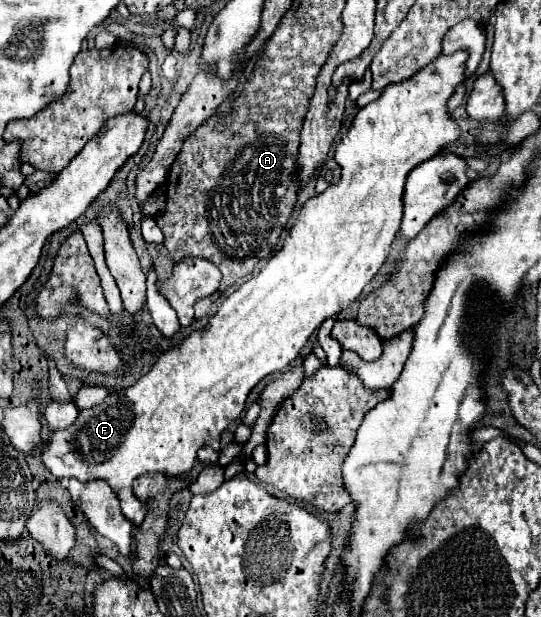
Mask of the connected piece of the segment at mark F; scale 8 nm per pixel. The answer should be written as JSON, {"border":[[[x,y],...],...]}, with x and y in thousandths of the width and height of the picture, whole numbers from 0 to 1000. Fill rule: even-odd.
{"border":[[[850,79],[835,89],[810,89],[799,102],[791,102],[787,109],[780,109],[773,118],[765,118],[758,128],[736,135],[736,138],[721,138],[706,147],[706,154],[688,164],[680,173],[665,177],[662,186],[654,190],[654,199],[651,206],[643,209],[643,216],[632,222],[632,229],[625,232],[621,238],[621,251],[617,251],[617,261],[628,267],[632,274],[632,290],[628,290],[628,300],[621,303],[610,303],[606,310],[599,310],[595,316],[584,316],[577,323],[569,323],[562,329],[562,335],[555,339],[551,345],[551,355],[543,358],[540,371],[532,374],[529,387],[525,387],[525,397],[518,407],[510,407],[510,413],[499,417],[499,423],[492,426],[492,433],[466,452],[458,452],[455,459],[447,459],[429,478],[421,478],[421,485],[410,491],[410,498],[403,501],[403,507],[388,517],[388,524],[373,533],[373,536],[359,536],[351,546],[344,546],[340,553],[333,553],[325,562],[318,562],[314,569],[307,569],[303,575],[292,579],[292,585],[285,588],[285,595],[277,598],[274,608],[259,611],[259,618],[251,618],[244,627],[237,630],[226,630],[222,637],[207,637],[200,640],[189,653],[181,653],[177,660],[166,660],[166,663],[155,663],[144,669],[140,682],[122,692],[118,699],[96,699],[92,702],[92,712],[74,724],[74,737],[78,737],[78,750],[92,757],[96,770],[107,773],[107,776],[126,776],[126,773],[140,773],[144,780],[159,783],[166,776],[192,776],[203,783],[203,789],[211,793],[211,799],[218,802],[222,809],[222,822],[226,822],[226,831],[233,835],[237,844],[259,851],[270,838],[270,818],[259,815],[248,799],[244,799],[244,780],[248,773],[259,773],[259,770],[270,770],[270,767],[281,767],[281,763],[296,763],[296,767],[307,767],[307,770],[336,770],[344,763],[351,763],[351,757],[359,754],[362,747],[362,731],[373,724],[373,721],[403,721],[407,724],[407,705],[410,699],[444,676],[444,669],[451,666],[451,653],[455,653],[455,643],[458,637],[466,634],[466,627],[492,608],[506,605],[506,601],[521,601],[529,598],[551,575],[555,569],[562,566],[562,559],[569,556],[573,543],[584,536],[584,530],[595,527],[599,517],[628,507],[632,501],[647,498],[658,481],[669,475],[673,462],[699,442],[699,436],[706,433],[717,407],[721,407],[721,397],[725,391],[732,387],[736,381],[736,371],[739,371],[739,358],[743,358],[743,313],[747,313],[747,297],[750,297],[750,287],[754,280],[773,271],[784,258],[795,258],[799,251],[806,251],[813,241],[835,235],[839,229],[850,225],[854,212],[843,199],[824,199],[832,193],[832,183],[828,183],[828,160],[839,154],[843,141],[858,131],[858,115],[861,115],[861,96],[865,96],[865,83]]]}

